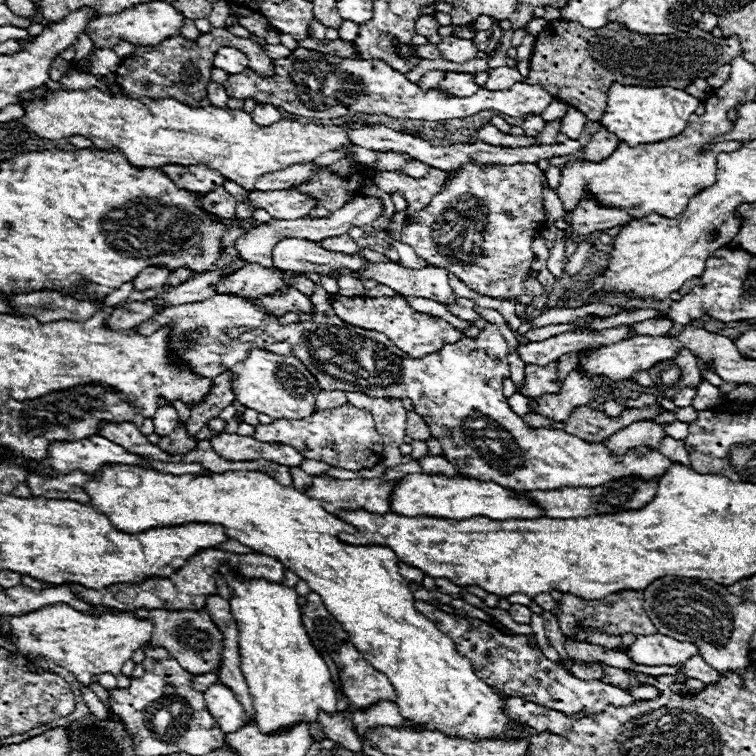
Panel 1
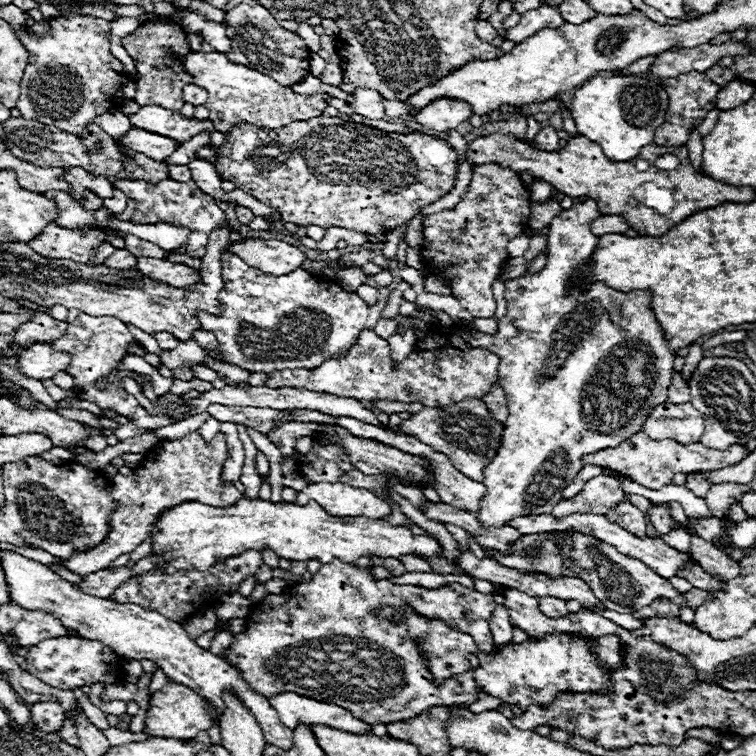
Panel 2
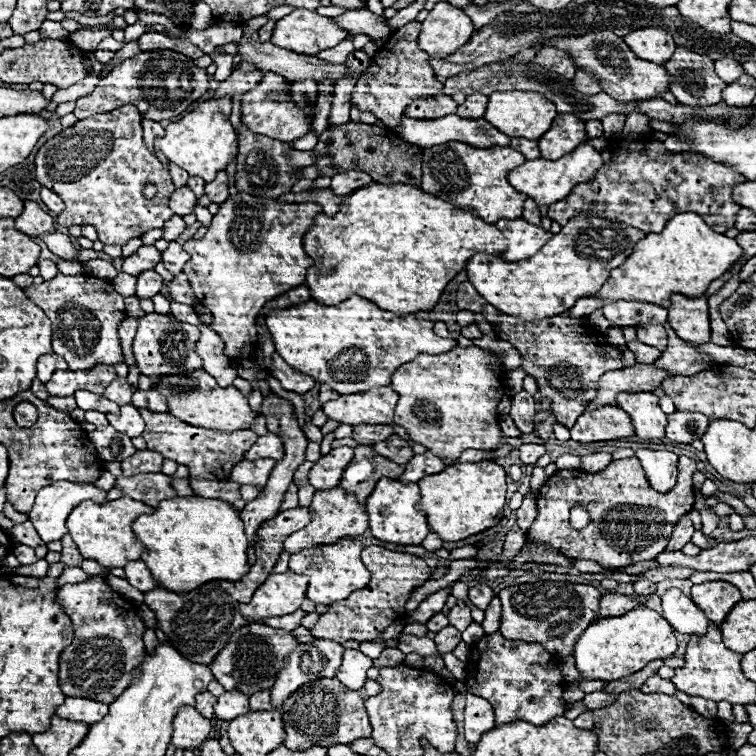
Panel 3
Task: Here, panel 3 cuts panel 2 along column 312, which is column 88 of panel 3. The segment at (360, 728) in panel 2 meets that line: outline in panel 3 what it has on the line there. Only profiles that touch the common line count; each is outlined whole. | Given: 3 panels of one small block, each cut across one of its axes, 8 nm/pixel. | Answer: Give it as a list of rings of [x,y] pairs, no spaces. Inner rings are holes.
[[[66,698],[62,706],[56,708],[56,716],[64,720],[76,720],[84,724],[94,724],[108,712],[108,706],[88,698]]]

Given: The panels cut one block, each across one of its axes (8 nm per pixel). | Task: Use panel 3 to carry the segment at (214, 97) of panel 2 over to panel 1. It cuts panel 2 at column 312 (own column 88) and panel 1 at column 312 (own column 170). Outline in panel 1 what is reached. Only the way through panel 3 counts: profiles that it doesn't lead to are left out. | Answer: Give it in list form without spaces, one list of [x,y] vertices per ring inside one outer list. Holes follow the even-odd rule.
[[[296,48],[288,58],[278,60],[276,64],[276,76],[274,78],[262,78],[256,72],[252,72],[250,68],[246,68],[246,72],[240,72],[238,76],[230,76],[226,82],[226,92],[232,98],[256,98],[256,102],[260,104],[274,104],[278,108],[284,108],[286,112],[298,114],[298,116],[306,116],[306,118],[340,118],[340,116],[354,116],[358,112],[364,114],[388,114],[392,118],[418,118],[418,120],[452,120],[452,118],[466,118],[466,116],[474,116],[482,110],[498,110],[502,114],[514,116],[514,118],[522,118],[526,114],[542,114],[548,104],[554,100],[546,90],[542,90],[536,84],[526,84],[526,82],[516,82],[512,88],[508,90],[486,90],[486,88],[478,88],[478,92],[474,96],[448,96],[438,88],[430,88],[430,90],[422,90],[418,84],[410,82],[406,78],[406,74],[396,72],[394,68],[390,68],[384,60],[362,60],[362,58],[338,58],[332,54],[322,54],[322,52],[314,52],[314,50],[306,50],[306,48]]]

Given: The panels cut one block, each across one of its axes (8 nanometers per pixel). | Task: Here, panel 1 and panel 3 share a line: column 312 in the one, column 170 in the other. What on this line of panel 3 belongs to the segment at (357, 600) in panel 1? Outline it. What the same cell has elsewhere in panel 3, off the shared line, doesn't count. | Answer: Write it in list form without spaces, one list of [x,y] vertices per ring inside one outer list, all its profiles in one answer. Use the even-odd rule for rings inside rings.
[[[168,498],[154,514],[142,514],[132,524],[146,552],[141,560],[150,568],[156,584],[168,592],[190,592],[208,580],[242,580],[248,570],[248,540],[244,522],[236,510],[214,498]]]

